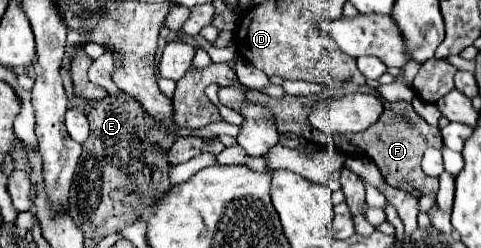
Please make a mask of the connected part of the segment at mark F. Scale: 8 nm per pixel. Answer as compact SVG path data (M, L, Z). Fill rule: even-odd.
M382 100L382 104L384 104L384 112L380 116L380 122L376 122L374 126L370 126L368 130L364 130L360 134L354 134L354 150L358 154L372 158L378 164L378 168L382 170L382 174L390 186L406 190L414 198L420 198L428 192L436 192L438 178L426 176L420 168L420 162L422 162L422 154L428 146L442 148L440 130L436 126L426 124L426 120L414 112L410 102L402 102L402 100L394 102L394 108L392 108L392 102ZM400 114L406 114L408 118L412 118L412 126L408 126L408 122L400 120Z

